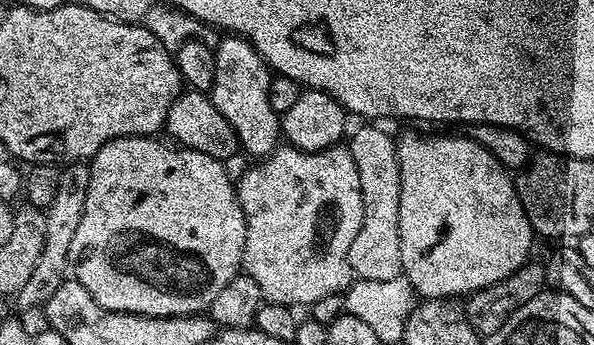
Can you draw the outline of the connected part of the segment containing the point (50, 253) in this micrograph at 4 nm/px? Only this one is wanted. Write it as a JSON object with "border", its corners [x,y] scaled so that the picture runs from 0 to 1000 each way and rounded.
{"border":[[[126,467],[103,481],[94,530],[94,565],[88,565],[88,588],[76,606],[77,652],[71,664],[71,725],[67,751],[61,751],[61,774],[47,820],[34,832],[27,855],[29,893],[40,899],[57,887],[72,887],[76,872],[113,812],[118,777],[118,719],[121,681],[128,681],[128,658],[135,658],[135,623],[141,623],[141,577],[148,565],[148,519],[152,484],[143,467]]]}

